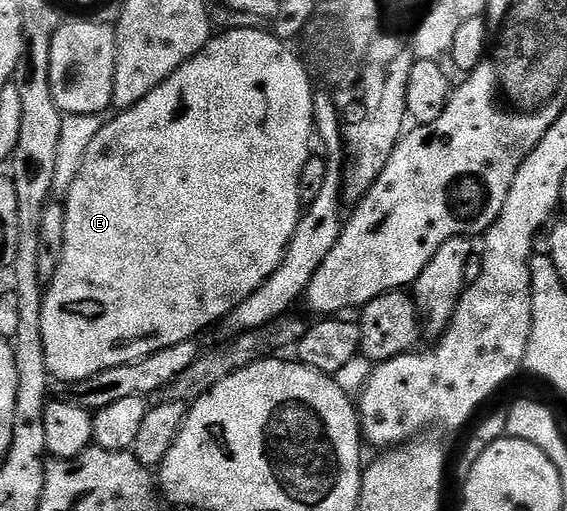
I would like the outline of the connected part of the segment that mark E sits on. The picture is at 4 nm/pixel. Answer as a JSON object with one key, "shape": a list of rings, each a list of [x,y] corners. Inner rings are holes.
{"shape":[[[230,29],[218,32],[203,47],[203,51],[199,51],[199,55],[195,55],[190,61],[183,63],[183,67],[179,67],[164,83],[159,87],[155,87],[155,91],[151,91],[151,95],[139,99],[139,103],[135,103],[135,107],[122,109],[116,115],[113,115],[117,117],[111,118],[110,121],[106,120],[102,124],[99,135],[95,135],[95,139],[91,139],[91,147],[87,147],[87,155],[83,155],[81,170],[78,171],[76,179],[68,187],[67,196],[69,198],[64,198],[63,201],[65,218],[67,219],[67,231],[63,239],[63,259],[59,263],[55,275],[47,283],[45,298],[43,299],[43,311],[41,312],[41,318],[43,319],[43,351],[47,351],[49,376],[54,382],[85,381],[88,377],[99,375],[99,371],[107,371],[111,367],[126,365],[132,361],[143,359],[147,355],[155,355],[159,351],[163,351],[163,347],[175,347],[175,343],[194,340],[198,336],[196,333],[203,332],[208,325],[213,325],[216,321],[224,322],[229,313],[235,311],[235,307],[239,307],[239,303],[243,303],[243,299],[250,297],[276,271],[279,263],[283,263],[287,247],[295,235],[295,227],[301,221],[303,206],[299,195],[299,179],[303,175],[303,167],[309,162],[311,156],[309,144],[315,141],[315,126],[313,124],[315,88],[313,89],[312,83],[309,82],[311,73],[306,62],[298,54],[297,58],[289,49],[292,48],[286,42],[274,37],[272,32],[264,29]]]}

